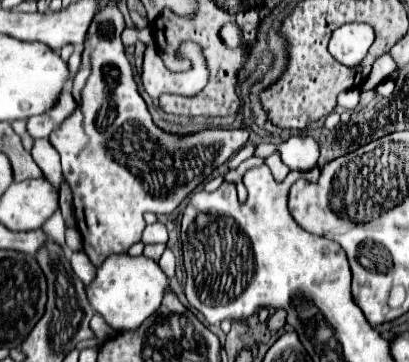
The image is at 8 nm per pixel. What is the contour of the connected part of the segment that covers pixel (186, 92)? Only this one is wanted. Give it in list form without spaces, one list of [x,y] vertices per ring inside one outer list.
[[[156,55],[144,57],[144,71],[142,71],[142,85],[152,99],[158,99],[164,93],[192,97],[198,95],[208,85],[208,65],[206,59],[194,59],[192,69],[186,73],[174,73],[164,67],[162,59]]]

